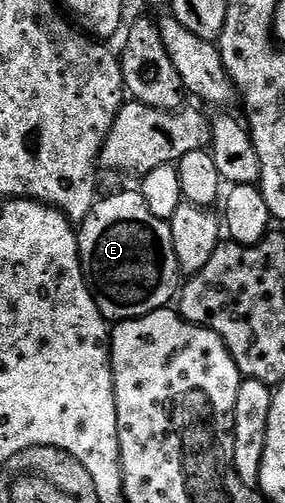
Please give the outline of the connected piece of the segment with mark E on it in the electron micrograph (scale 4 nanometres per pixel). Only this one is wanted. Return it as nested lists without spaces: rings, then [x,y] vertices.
[[[127,190],[124,194],[100,197],[89,216],[78,227],[77,233],[83,275],[104,318],[112,323],[124,322],[172,305],[181,286],[181,271],[177,264],[177,252],[173,252],[171,223],[149,212],[149,204],[145,204],[142,193],[135,191],[134,194],[133,191]]]

